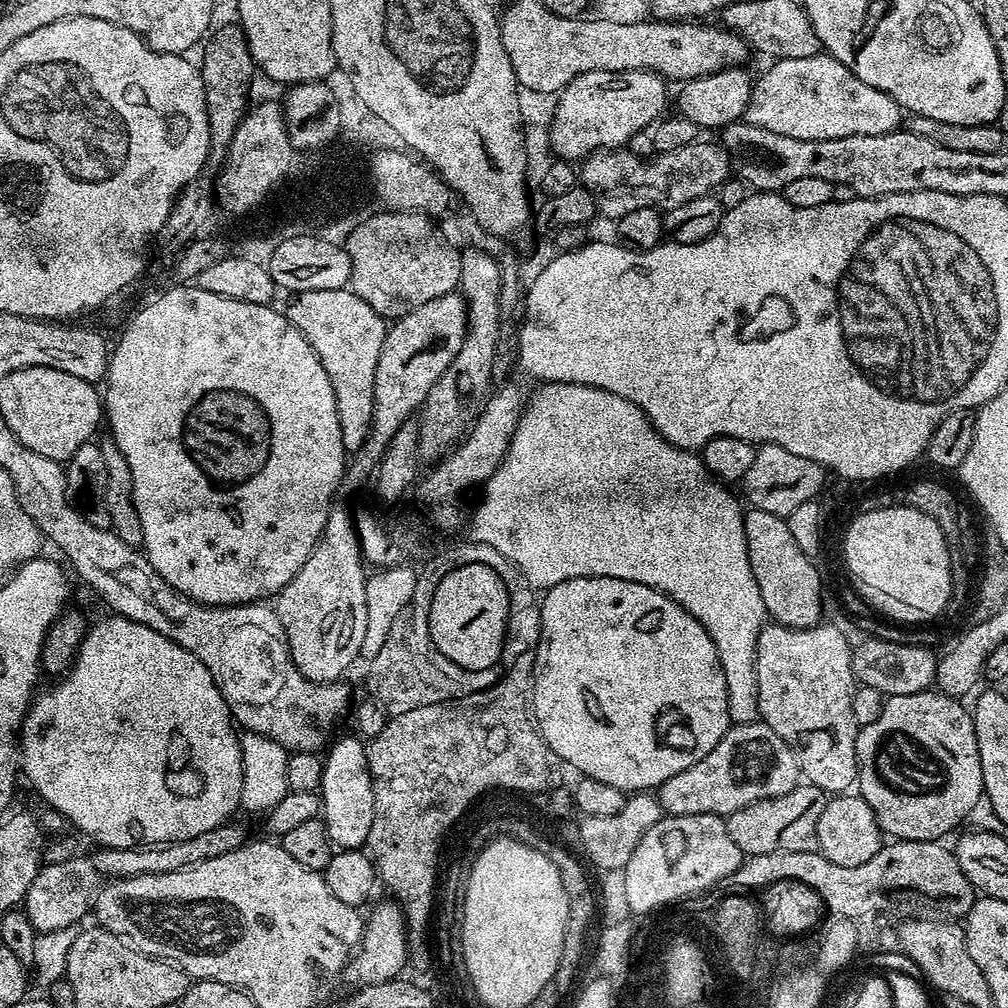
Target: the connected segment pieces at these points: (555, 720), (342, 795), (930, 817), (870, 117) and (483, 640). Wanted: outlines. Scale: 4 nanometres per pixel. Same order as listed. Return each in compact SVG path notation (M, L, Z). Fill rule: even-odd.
M596 576L590 582L560 582L555 588L547 589L543 596L544 601L538 604L538 610L546 612L546 625L543 626L544 635L534 644L536 661L532 671L530 711L546 746L550 746L550 750L554 750L554 754L558 754L560 761L569 769L577 768L581 777L606 782L606 786L618 786L625 794L640 794L645 790L659 789L666 778L682 774L686 766L694 766L694 762L706 758L706 754L710 754L710 750L718 746L730 727L726 674L722 674L722 662L718 662L718 650L714 650L710 634L706 634L698 618L682 610L682 606L678 606L678 602L674 602L666 594L638 582L626 582L622 578Z
M352 736L342 737L337 744L335 741L327 749L326 755L323 757L322 782L318 789L322 801L324 825L333 845L340 850L363 849L367 845L370 826L374 822L376 813L366 744L363 739Z
M929 690L918 694L902 694L889 696L882 706L882 714L878 714L875 722L863 725L856 734L856 771L858 773L858 792L874 810L876 821L880 824L881 833L897 840L940 840L947 832L952 832L963 820L967 821L972 815L974 806L984 796L982 782L982 758L978 758L978 738L974 734L972 713L967 707L963 708L961 701L955 696L939 690Z
M821 54L814 58L786 58L769 63L769 65L769 68L761 76L755 77L752 86L752 100L748 103L748 108L743 114L743 119L749 124L758 126L762 130L774 130L774 134L786 134L786 138L802 138L803 140L846 138L847 136L861 136L862 134L886 134L897 131L901 127L902 109L900 104L894 102L894 98L890 98L890 94L886 94L882 90L874 90L874 86L866 86L866 82L862 82L862 78L858 78L858 74L854 74L846 66L842 66L842 62L838 62L833 56Z
M488 564L458 566L458 570L450 570L446 574L446 578L442 578L442 582L438 582L438 586L434 590L434 598L430 602L428 629L434 646L442 654L446 654L446 658L450 658L450 662L454 662L466 670L486 670L495 668L501 663L499 660L500 655L504 652L506 633L500 629L500 624L502 624L500 620L509 618L503 607L503 585L502 578L498 578L498 574L494 574L494 570L490 570Z

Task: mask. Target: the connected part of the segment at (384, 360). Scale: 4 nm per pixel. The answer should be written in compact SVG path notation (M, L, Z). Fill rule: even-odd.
M459 291L442 294L442 298L430 298L430 302L422 302L418 310L410 310L410 314L391 321L385 331L382 350L378 350L378 366L374 369L374 410L372 411L372 428L366 434L366 442L362 442L360 449L351 453L350 459L344 466L343 491L356 492L364 483L369 483L370 477L380 465L382 454L386 446L390 446L390 438L398 434L398 426L417 415L424 399L430 394L430 386L446 374L446 366L454 362L454 354L462 350L464 329L468 326L468 305L464 303L463 295Z

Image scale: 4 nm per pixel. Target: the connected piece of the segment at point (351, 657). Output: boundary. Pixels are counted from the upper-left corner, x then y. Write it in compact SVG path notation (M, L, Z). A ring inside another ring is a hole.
M329 507L328 521L322 530L320 540L310 550L310 558L302 562L302 570L281 592L274 597L274 607L284 627L288 639L288 649L294 666L315 684L330 684L341 679L340 676L360 656L362 638L366 638L366 582L368 576L364 552L360 549L360 536L356 533L353 513L344 508Z

